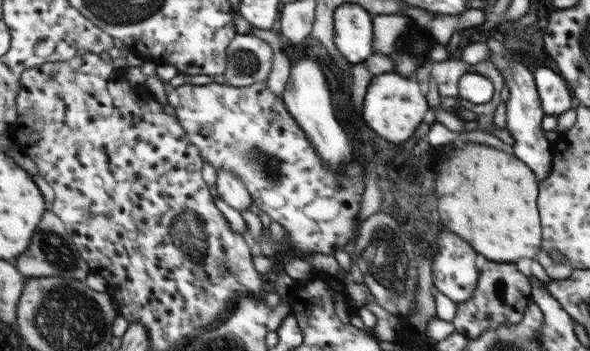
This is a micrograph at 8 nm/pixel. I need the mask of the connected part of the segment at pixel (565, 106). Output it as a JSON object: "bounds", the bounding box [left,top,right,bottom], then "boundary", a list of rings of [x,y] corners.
{"bounds":[533,68,572,116],"boundary":[[[538,68],[533,72],[534,82],[541,100],[541,107],[548,116],[560,116],[572,108],[572,94],[564,82],[550,68]]]}

